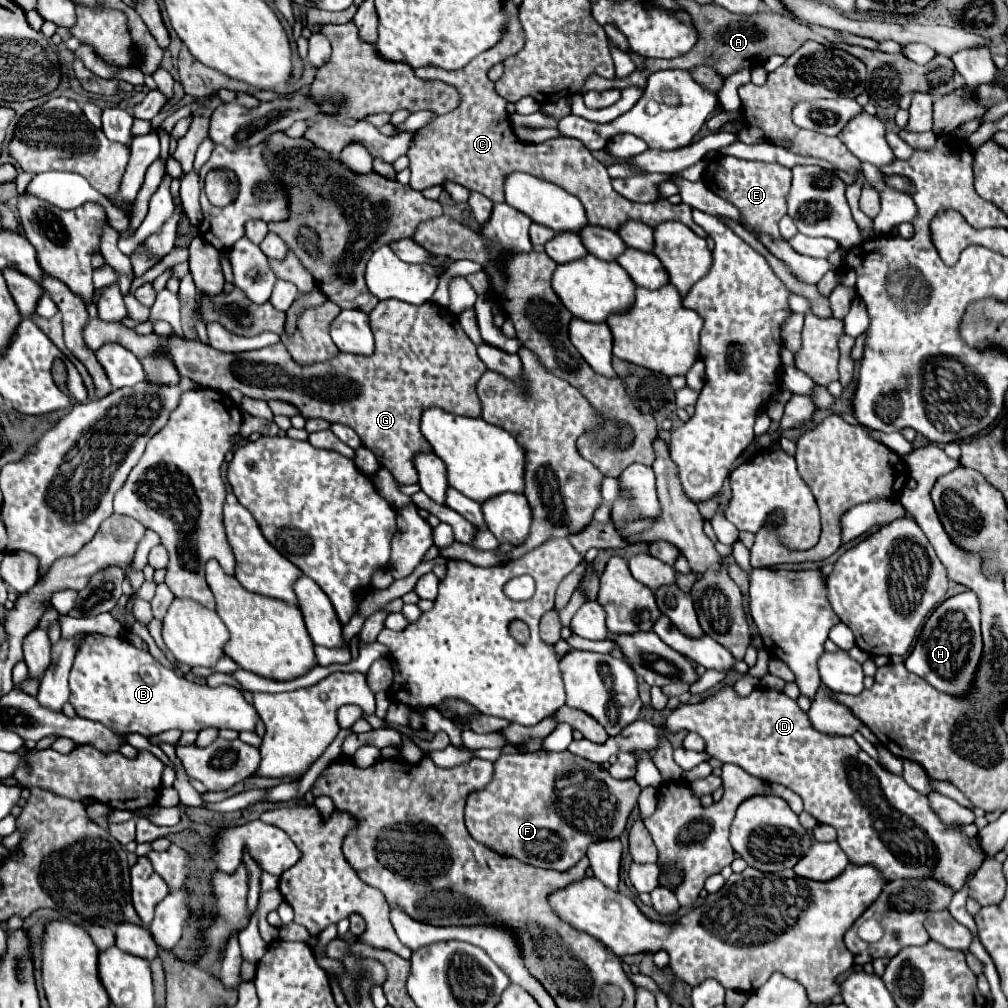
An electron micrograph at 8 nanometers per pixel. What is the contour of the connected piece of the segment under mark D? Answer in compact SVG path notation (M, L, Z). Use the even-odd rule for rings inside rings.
M728 686L728 688L722 688L718 690L712 698L706 698L704 702L700 704L684 704L684 706L678 706L676 710L672 710L672 714L668 716L666 720L666 726L672 730L672 732L678 732L678 730L692 730L696 734L700 734L706 742L706 754L710 758L716 758L720 762L730 762L730 764L736 764L740 768L744 768L748 774L754 774L756 778L762 778L764 782L770 782L770 784L782 784L790 790L794 790L796 794L802 796L804 800L804 810L810 812L814 818L818 818L818 822L822 824L830 824L838 830L838 844L842 846L842 850L846 852L846 856L850 858L852 864L874 864L882 876L886 880L896 880L896 878L928 878L930 874L942 882L946 882L948 886L952 886L954 890L960 890L962 884L964 884L964 878L970 870L976 870L980 864L982 864L982 856L974 852L974 848L970 848L968 844L968 838L964 834L960 834L958 830L954 830L954 826L946 826L940 822L940 818L932 812L930 804L928 804L928 798L920 792L916 792L914 788L910 788L902 776L896 776L888 770L884 770L878 762L874 762L864 750L860 750L860 746L854 742L852 736L830 736L830 734L824 734L824 732L818 732L812 724L810 724L810 718L808 714L796 704L796 700L788 698L784 692L774 692L774 690L766 690L766 688L756 688L750 696L746 698L740 698L736 696L736 692Z

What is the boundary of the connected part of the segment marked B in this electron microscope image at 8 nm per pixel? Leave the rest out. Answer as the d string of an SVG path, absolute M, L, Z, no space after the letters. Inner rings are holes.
M88 634L86 642L76 654L74 666L70 670L70 704L74 706L76 714L94 722L102 722L116 730L118 734L126 732L140 732L142 736L160 734L164 730L182 730L182 732L200 732L204 728L230 728L230 730L254 730L260 716L258 710L250 702L246 702L242 690L222 684L218 688L196 684L186 680L184 676L176 674L174 670L164 668L152 654L132 646L124 636L102 636L102 634Z

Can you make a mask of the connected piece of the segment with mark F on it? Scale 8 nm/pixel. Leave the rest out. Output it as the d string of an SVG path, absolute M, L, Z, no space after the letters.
M538 750L536 754L502 754L494 762L494 780L478 792L472 792L466 802L468 832L482 844L500 854L514 856L526 864L554 870L570 870L586 856L586 850L596 840L620 838L628 816L638 804L640 786L634 778L614 780L608 770L586 758L564 752Z

